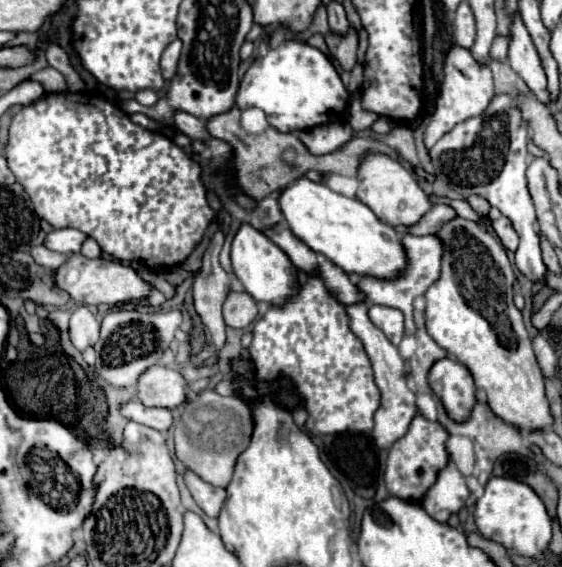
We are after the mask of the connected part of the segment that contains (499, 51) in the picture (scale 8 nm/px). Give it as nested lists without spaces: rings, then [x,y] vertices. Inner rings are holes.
[[[495,37],[493,47],[491,47],[491,57],[505,59],[505,51],[507,51],[507,37]]]

